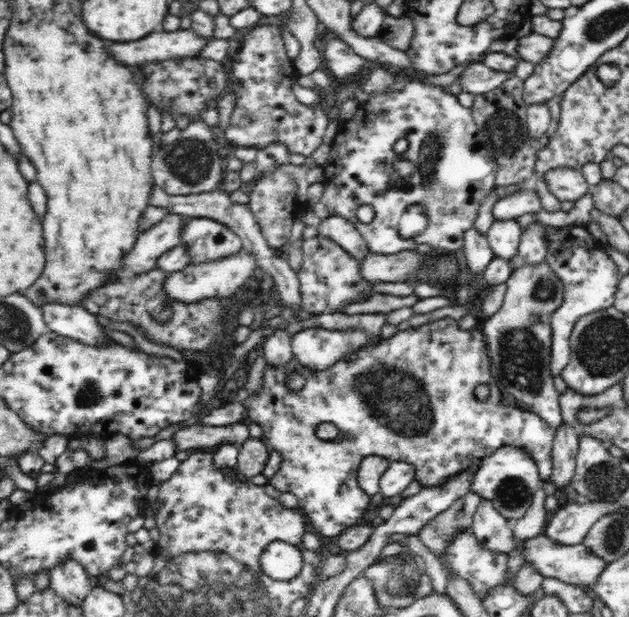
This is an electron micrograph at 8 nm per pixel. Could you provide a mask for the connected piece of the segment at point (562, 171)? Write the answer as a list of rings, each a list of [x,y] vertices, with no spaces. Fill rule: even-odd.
[[[555,166],[554,169],[547,169],[545,184],[559,202],[575,202],[581,199],[589,189],[589,184],[582,171],[573,169],[572,166]]]

